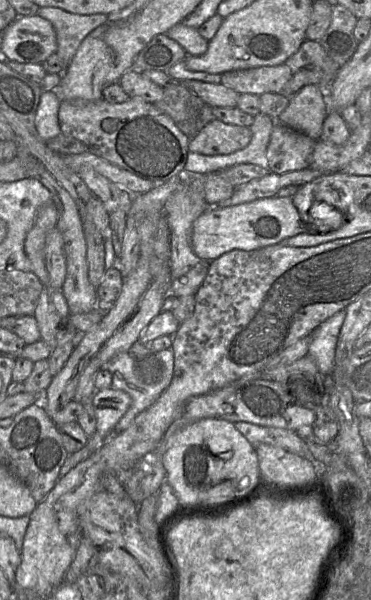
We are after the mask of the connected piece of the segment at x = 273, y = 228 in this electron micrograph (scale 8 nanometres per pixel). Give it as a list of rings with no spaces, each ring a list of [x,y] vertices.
[[[271,197],[230,207],[211,207],[201,214],[194,222],[190,242],[193,251],[198,257],[207,261],[215,261],[223,254],[232,250],[253,251],[277,245],[284,239],[301,233],[324,234],[332,230],[332,227],[317,222],[321,220],[320,216],[316,216],[314,212],[312,212],[312,215],[316,217],[316,220],[313,220],[314,225],[304,222],[294,205],[293,197]]]

